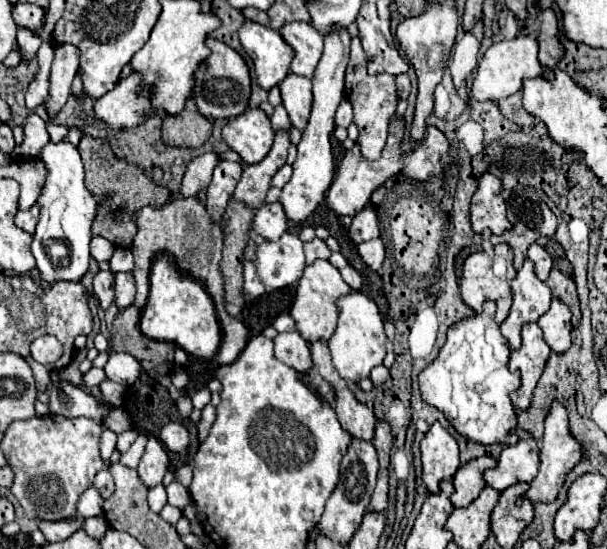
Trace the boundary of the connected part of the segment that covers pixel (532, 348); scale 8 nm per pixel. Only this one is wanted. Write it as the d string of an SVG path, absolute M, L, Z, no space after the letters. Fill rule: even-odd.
M527 323L521 331L523 345L517 351L511 351L509 363L521 371L521 387L511 393L511 401L515 409L527 409L531 403L533 389L545 369L551 349L543 341L543 333L537 323Z

